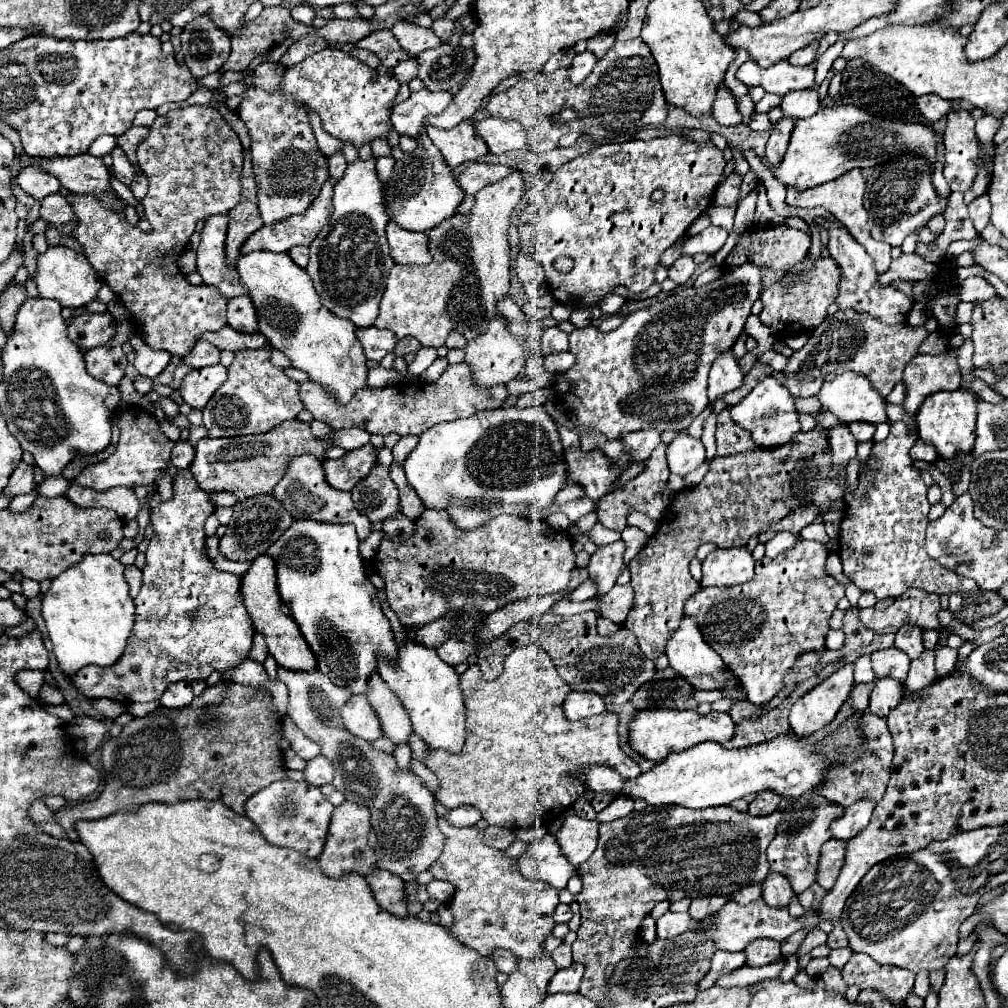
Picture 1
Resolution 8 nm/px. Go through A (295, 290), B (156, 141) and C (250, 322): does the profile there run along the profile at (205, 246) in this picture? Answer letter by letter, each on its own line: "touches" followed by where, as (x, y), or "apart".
A: touches (241, 280)
B: touches (216, 289)
C: touches (238, 295)

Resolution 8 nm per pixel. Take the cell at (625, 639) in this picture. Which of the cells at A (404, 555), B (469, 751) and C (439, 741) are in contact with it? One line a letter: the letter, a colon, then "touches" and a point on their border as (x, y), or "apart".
A: touches (478, 612)
B: touches (522, 647)
C: touches (443, 660)

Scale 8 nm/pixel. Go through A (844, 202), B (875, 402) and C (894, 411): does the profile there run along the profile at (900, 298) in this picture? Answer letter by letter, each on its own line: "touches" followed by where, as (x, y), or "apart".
A: touches (864, 248)
B: apart
C: apart

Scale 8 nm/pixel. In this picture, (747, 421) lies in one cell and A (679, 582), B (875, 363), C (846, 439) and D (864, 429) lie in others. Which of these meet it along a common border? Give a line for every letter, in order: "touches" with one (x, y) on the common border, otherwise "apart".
A: touches (753, 438)
B: touches (788, 390)
C: apart
D: apart

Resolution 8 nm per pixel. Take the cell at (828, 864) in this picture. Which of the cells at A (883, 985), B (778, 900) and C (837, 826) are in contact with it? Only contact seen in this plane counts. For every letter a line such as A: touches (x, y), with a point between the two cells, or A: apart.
A: apart
B: apart
C: touches (838, 839)

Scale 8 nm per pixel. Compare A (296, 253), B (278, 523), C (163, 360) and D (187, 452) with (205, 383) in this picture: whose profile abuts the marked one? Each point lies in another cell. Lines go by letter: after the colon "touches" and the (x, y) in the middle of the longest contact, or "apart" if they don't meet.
A: apart
B: apart
C: apart
D: apart

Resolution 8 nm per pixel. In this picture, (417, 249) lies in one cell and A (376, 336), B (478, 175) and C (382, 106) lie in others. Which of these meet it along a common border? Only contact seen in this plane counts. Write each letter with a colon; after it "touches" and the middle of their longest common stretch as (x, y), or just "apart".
A: apart
B: touches (423, 264)
C: apart

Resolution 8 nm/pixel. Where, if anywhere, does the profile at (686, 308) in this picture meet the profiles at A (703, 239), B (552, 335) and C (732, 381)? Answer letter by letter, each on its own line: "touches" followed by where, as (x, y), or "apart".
A: apart
B: touches (568, 343)
C: touches (709, 374)

